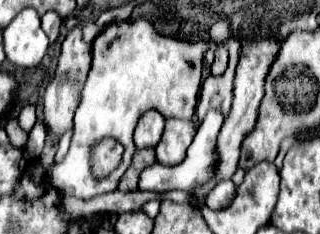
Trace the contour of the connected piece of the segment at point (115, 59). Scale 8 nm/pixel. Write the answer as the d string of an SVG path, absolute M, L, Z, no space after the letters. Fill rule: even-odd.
M129 18L109 24L93 42L93 62L83 86L81 104L75 112L71 148L67 156L49 170L49 184L53 184L63 194L83 200L116 190L137 150L133 142L135 124L139 122L139 116L147 112L147 108L155 108L165 118L193 118L201 88L203 56L207 50L207 40L189 42L161 36L145 18ZM105 136L119 140L125 146L125 152L115 172L103 180L95 180L89 170L89 148Z

